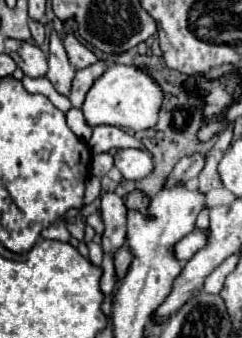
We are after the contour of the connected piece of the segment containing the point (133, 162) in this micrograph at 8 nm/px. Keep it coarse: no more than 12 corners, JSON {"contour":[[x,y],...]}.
{"contour":[[120,149],[114,165],[124,179],[142,179],[152,157],[142,149]]}

